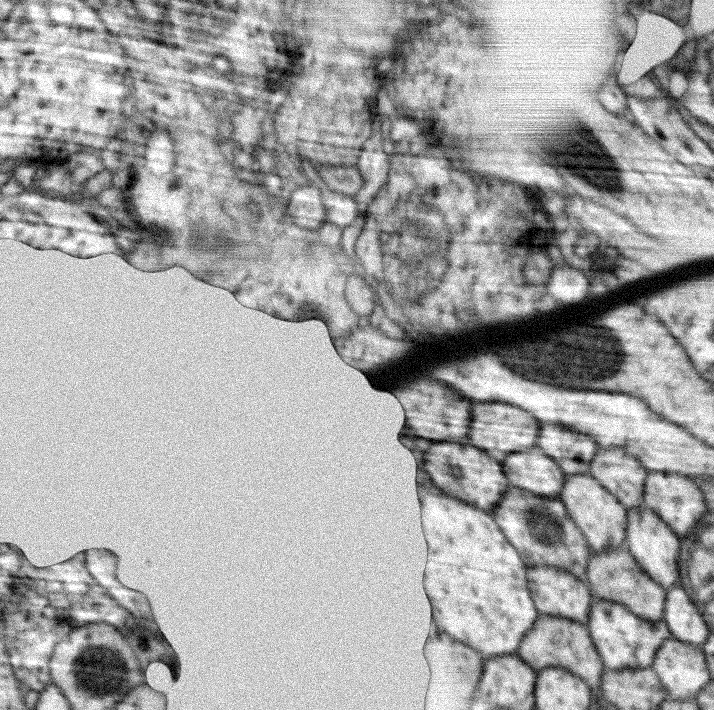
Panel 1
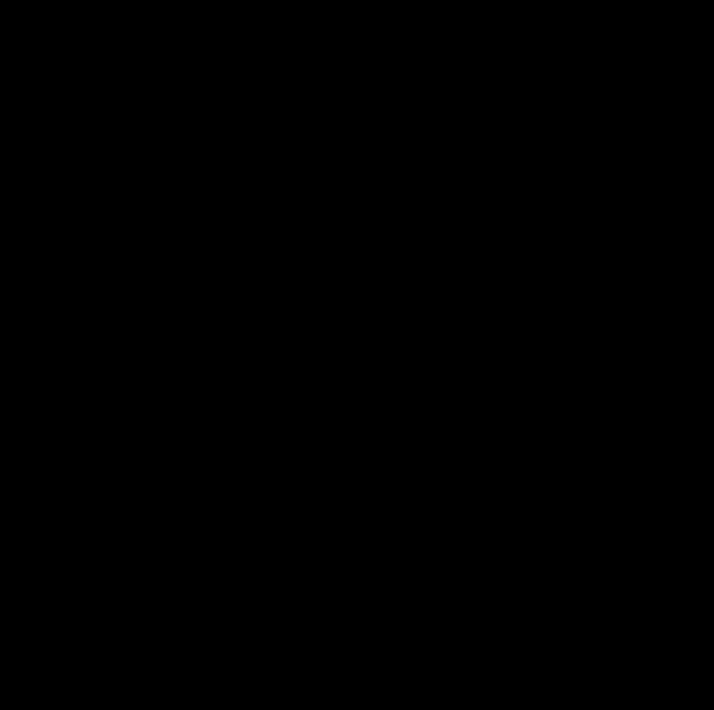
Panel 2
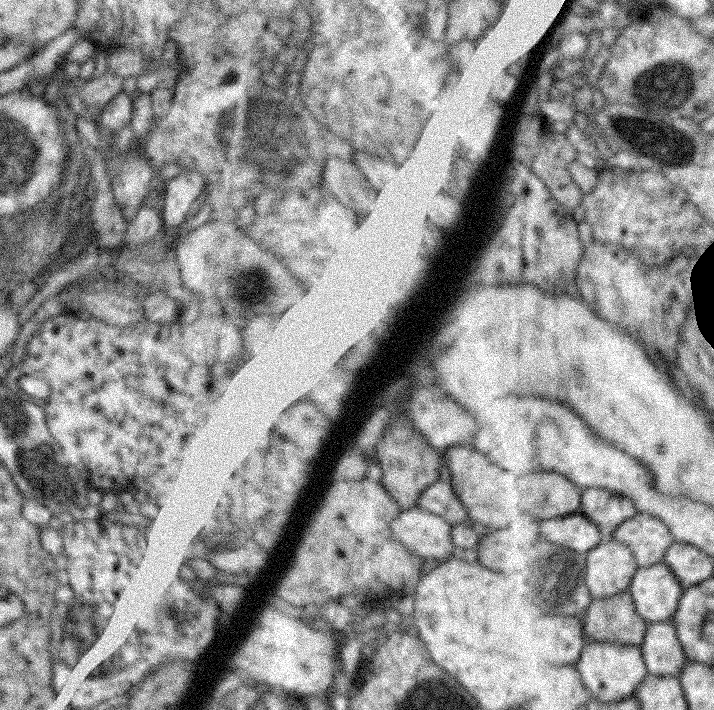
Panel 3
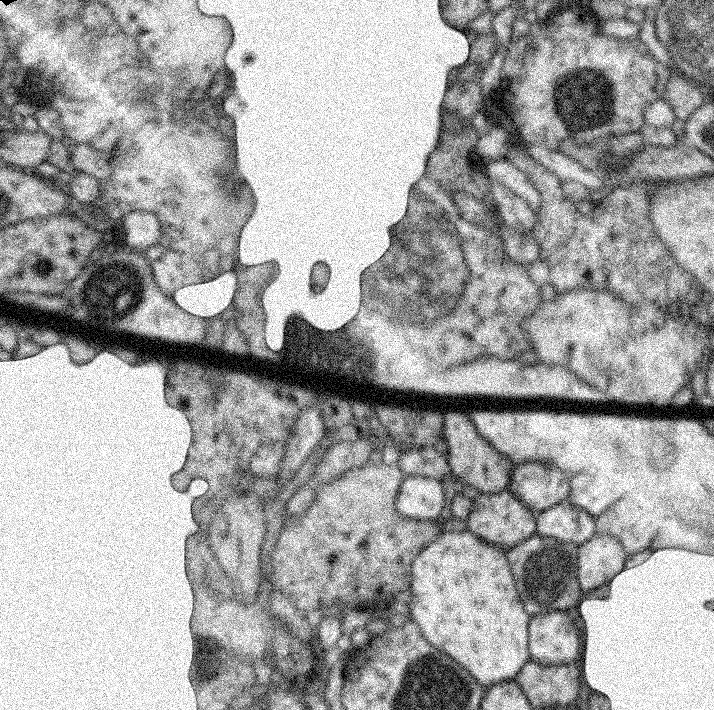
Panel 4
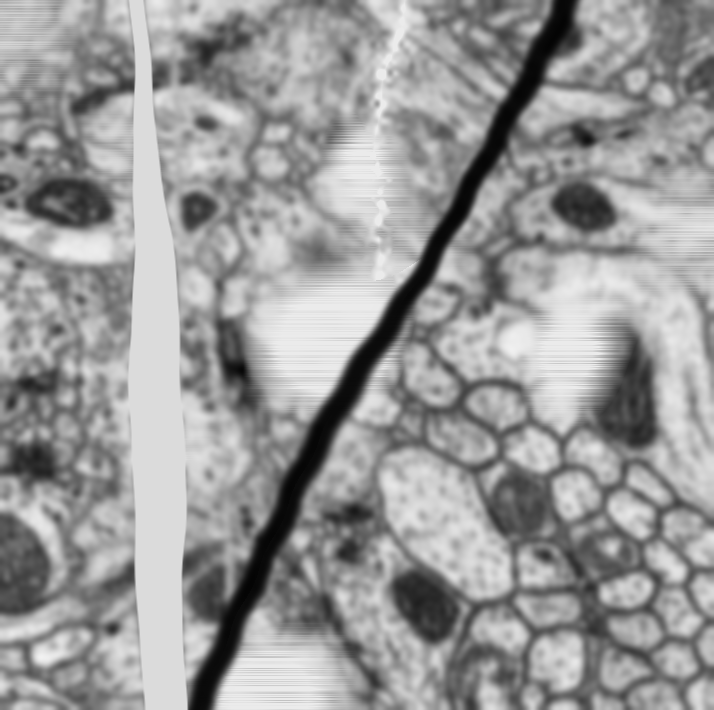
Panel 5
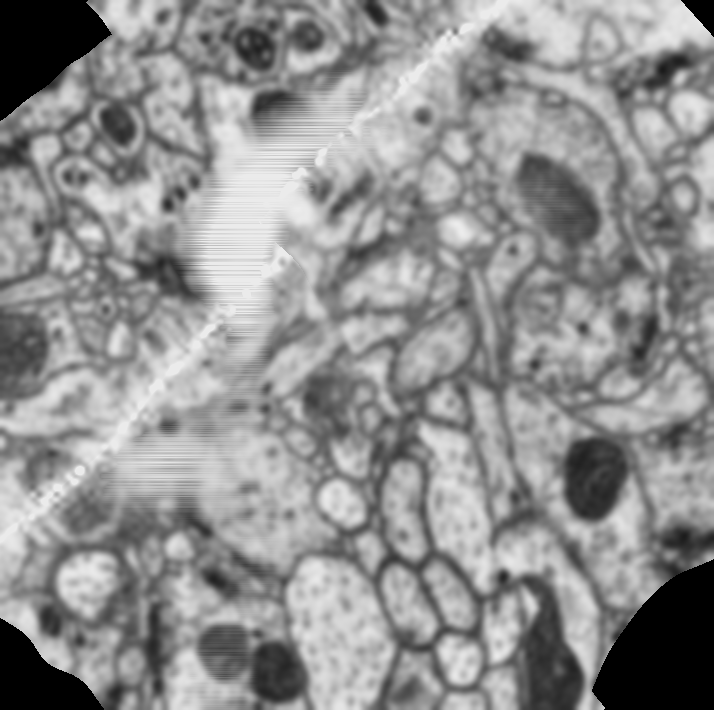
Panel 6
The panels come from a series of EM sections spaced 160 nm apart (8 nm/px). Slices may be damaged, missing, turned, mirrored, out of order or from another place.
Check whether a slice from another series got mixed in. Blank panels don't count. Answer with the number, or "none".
none

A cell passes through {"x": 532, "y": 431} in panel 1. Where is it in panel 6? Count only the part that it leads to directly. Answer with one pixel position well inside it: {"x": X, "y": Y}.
{"x": 459, "y": 608}

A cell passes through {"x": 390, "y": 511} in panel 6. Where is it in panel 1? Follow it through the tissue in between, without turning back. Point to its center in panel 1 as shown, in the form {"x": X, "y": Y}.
{"x": 433, "y": 412}

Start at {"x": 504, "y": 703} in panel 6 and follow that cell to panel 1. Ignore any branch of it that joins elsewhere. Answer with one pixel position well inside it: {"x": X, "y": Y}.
{"x": 624, "y": 475}

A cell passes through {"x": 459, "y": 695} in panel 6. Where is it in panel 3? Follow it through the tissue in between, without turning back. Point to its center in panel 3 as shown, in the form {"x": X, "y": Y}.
{"x": 612, "y": 571}

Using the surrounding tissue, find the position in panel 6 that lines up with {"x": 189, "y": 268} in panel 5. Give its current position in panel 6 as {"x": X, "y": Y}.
{"x": 314, "y": 242}

